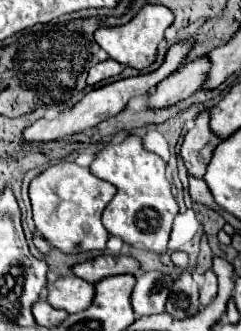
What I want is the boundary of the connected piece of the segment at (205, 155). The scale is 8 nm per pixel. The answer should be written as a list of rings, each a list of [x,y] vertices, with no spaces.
[[[210,111],[198,113],[194,127],[186,133],[182,149],[180,149],[180,155],[182,155],[184,165],[188,167],[190,175],[202,179],[206,165],[210,163],[212,151],[218,147],[220,141],[222,139],[216,133],[212,133],[212,129],[210,129]]]

